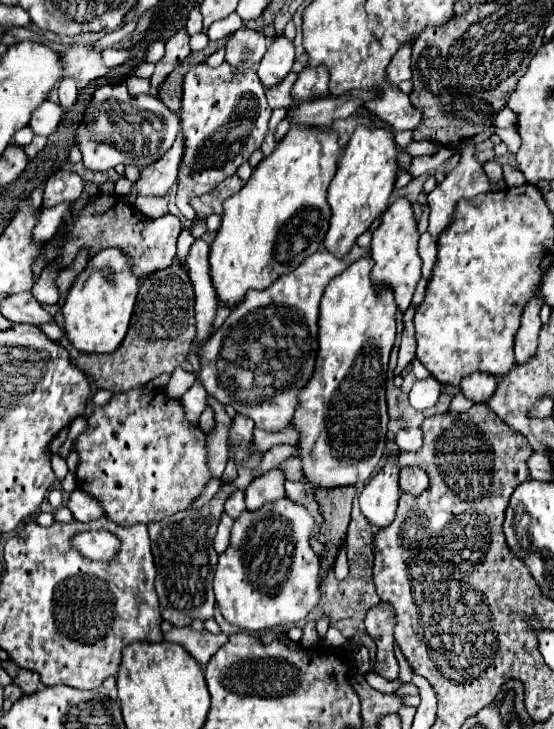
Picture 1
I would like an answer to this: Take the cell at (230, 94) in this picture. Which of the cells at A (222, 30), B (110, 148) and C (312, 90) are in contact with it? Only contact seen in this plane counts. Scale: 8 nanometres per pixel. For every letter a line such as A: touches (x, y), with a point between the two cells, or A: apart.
A: apart
B: touches (179, 122)
C: apart

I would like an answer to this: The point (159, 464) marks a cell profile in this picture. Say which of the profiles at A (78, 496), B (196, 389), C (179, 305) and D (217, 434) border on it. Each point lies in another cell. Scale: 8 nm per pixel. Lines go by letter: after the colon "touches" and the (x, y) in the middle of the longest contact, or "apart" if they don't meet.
A: touches (93, 497)
B: touches (187, 419)
C: touches (129, 390)
D: touches (206, 456)

